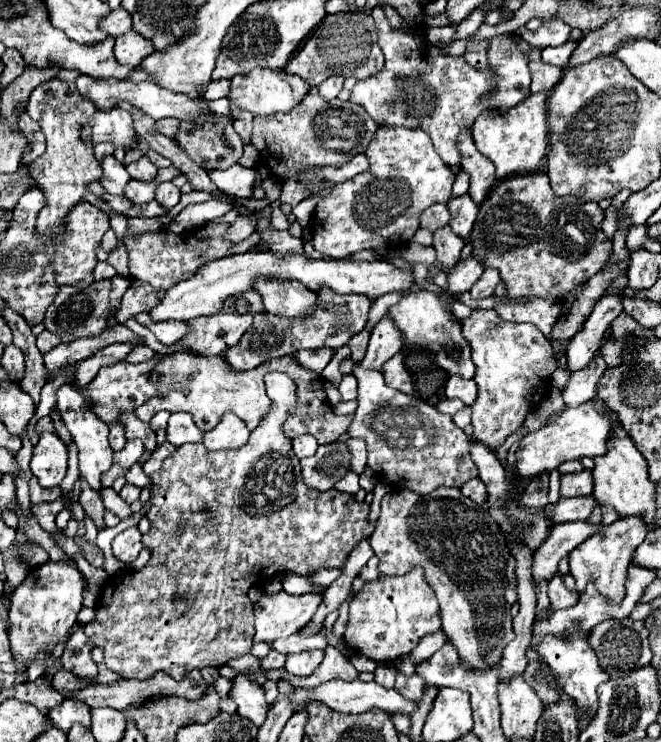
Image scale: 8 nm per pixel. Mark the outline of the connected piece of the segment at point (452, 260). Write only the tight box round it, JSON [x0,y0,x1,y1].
[434,226,464,274]

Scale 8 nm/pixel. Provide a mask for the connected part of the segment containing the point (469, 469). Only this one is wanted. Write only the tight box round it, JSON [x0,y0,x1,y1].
[348,364,478,494]

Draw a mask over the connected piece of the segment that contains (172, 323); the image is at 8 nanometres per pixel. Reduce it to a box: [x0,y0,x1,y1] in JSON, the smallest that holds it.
[134,312,190,344]

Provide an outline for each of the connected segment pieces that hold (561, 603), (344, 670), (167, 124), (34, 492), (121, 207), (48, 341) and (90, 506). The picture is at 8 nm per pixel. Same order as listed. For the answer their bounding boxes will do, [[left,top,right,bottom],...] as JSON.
[[548,576,576,610],[298,646,358,688],[156,118,178,138],[28,476,62,504],[102,192,134,213],[36,330,60,354],[80,478,106,530]]

